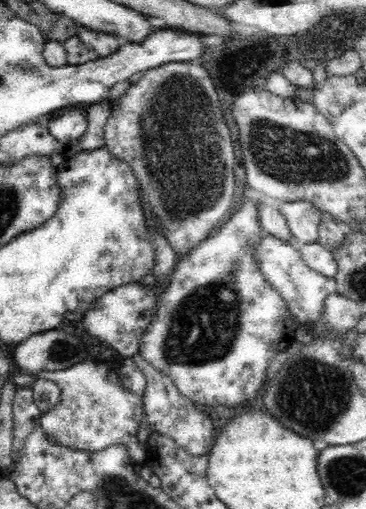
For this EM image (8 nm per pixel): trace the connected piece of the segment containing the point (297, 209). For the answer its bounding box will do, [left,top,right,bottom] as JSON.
[278,200,333,244]

